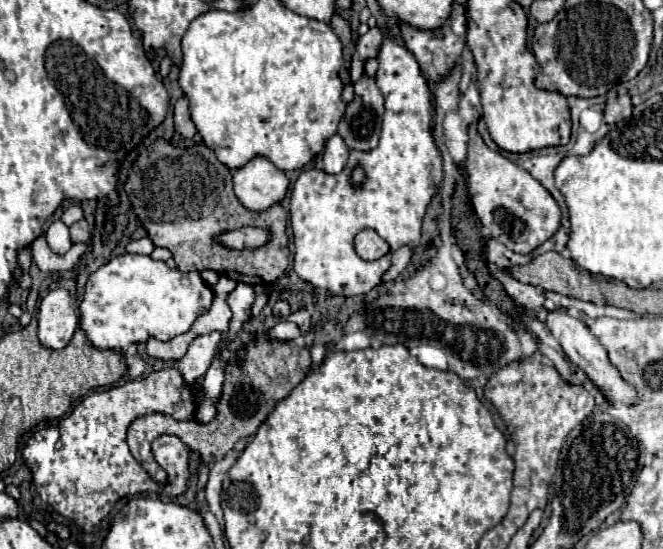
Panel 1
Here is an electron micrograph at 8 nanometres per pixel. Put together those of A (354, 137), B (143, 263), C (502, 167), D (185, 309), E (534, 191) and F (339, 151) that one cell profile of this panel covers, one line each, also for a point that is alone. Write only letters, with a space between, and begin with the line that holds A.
A
B D
C E
F

